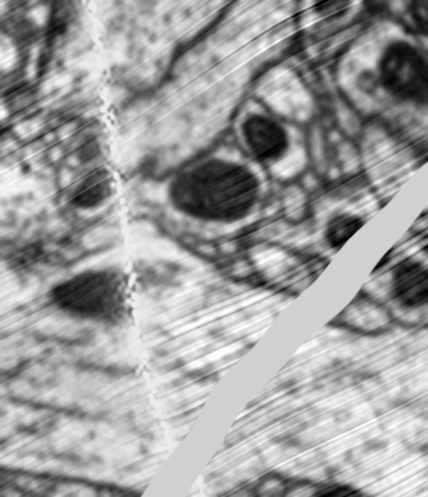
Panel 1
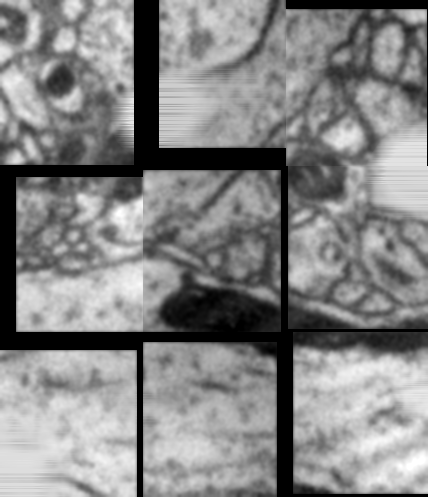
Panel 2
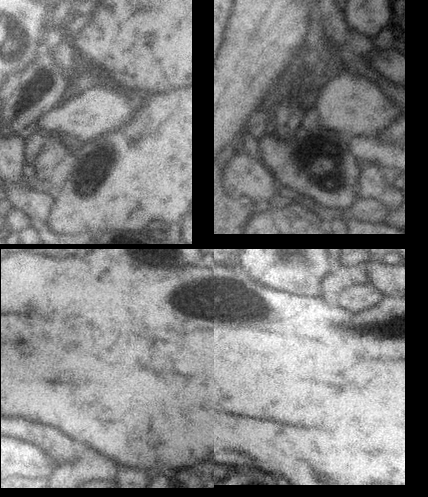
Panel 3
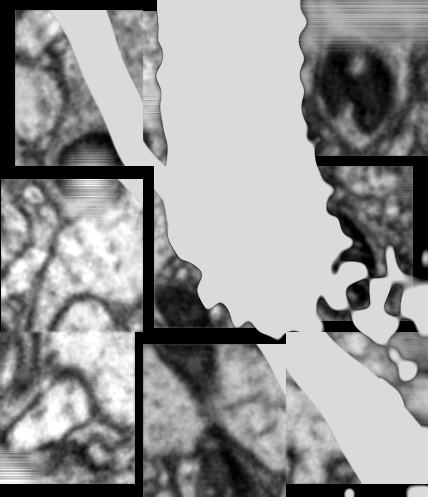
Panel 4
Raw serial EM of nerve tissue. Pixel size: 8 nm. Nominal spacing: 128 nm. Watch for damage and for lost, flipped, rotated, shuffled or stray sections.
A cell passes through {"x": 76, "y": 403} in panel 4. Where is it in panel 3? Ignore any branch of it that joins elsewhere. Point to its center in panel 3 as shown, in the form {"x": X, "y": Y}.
{"x": 6, "y": 457}

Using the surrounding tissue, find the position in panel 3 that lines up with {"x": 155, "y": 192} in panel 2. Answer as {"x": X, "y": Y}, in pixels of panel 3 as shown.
{"x": 137, "y": 183}

